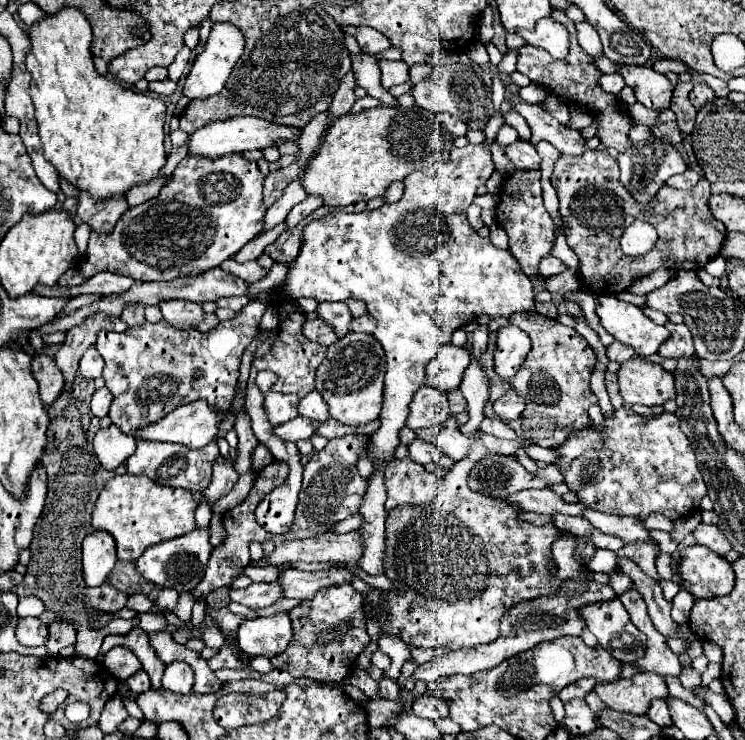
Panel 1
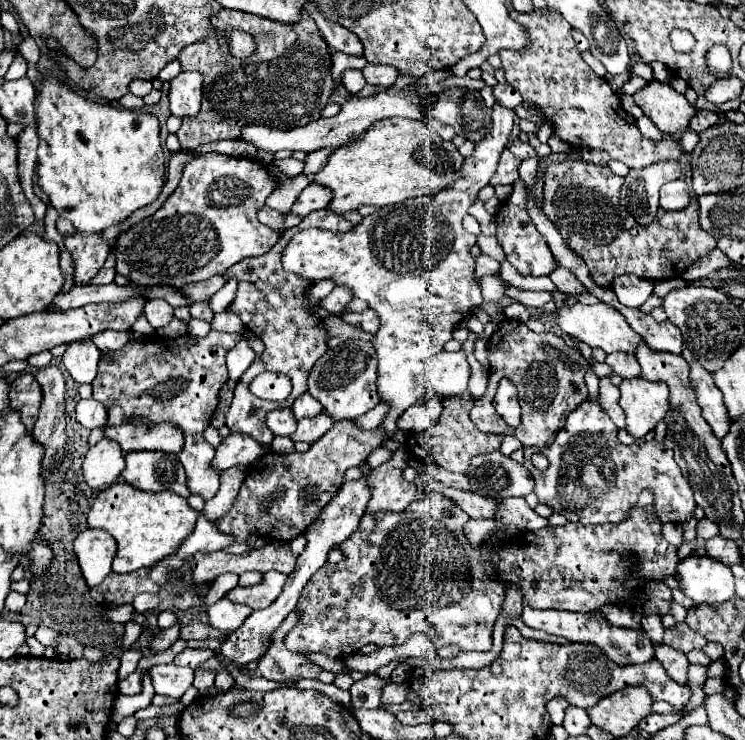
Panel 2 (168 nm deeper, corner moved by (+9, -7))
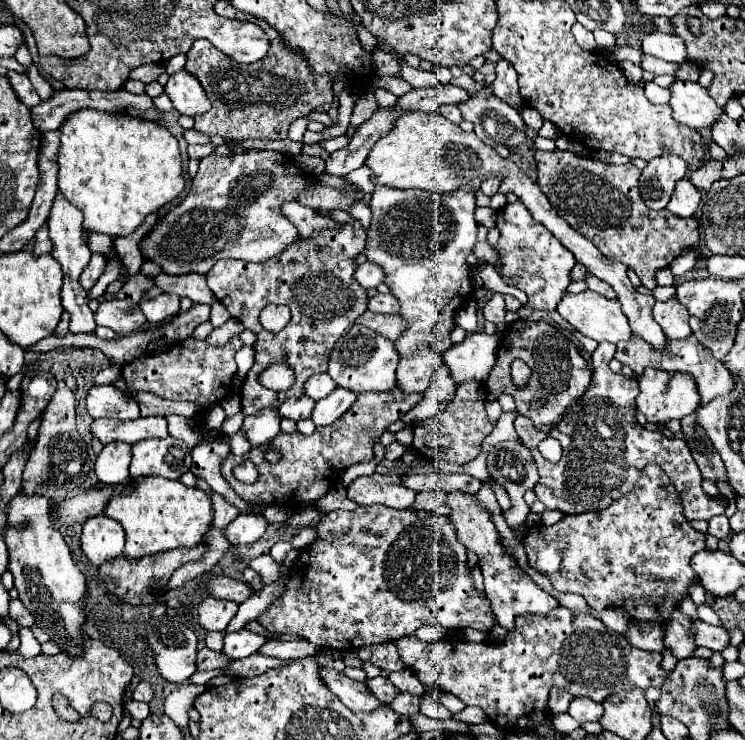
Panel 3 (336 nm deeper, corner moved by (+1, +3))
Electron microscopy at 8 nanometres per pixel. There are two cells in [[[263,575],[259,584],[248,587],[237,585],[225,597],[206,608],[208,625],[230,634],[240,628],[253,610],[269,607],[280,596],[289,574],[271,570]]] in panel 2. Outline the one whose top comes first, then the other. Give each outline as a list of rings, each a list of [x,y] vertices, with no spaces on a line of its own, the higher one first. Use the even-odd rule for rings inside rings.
[[[271,570],[263,575],[264,578],[259,584],[248,587],[237,585],[225,597],[232,603],[239,603],[253,610],[266,609],[280,596],[289,574]]]
[[[222,597],[205,609],[205,616],[207,616],[207,623],[210,627],[230,634],[235,629],[240,628],[248,615],[252,614],[252,611],[253,609],[250,609],[250,607],[232,603],[228,600],[228,597]]]

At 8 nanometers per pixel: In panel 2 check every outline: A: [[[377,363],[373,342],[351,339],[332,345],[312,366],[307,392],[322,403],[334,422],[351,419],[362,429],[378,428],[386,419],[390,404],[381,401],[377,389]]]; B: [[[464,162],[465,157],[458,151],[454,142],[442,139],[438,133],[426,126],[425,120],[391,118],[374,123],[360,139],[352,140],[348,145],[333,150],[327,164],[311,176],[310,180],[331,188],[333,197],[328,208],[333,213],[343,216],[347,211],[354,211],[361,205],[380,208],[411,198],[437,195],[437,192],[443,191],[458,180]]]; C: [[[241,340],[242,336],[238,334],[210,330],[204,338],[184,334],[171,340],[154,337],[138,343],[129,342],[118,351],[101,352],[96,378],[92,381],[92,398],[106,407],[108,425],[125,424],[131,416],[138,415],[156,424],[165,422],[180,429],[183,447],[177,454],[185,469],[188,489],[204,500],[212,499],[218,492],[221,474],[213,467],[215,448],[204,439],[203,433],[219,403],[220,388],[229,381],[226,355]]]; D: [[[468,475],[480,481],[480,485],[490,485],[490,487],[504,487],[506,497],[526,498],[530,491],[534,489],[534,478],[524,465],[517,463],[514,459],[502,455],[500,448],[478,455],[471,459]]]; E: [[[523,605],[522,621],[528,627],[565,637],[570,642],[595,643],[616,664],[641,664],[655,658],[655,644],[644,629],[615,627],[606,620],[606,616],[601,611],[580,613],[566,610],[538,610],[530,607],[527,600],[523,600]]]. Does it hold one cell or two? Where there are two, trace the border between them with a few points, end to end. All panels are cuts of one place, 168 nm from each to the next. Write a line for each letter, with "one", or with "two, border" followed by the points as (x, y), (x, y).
A: two, border (381, 401), (367, 411), (354, 420)
B: one
C: one
D: one
E: one

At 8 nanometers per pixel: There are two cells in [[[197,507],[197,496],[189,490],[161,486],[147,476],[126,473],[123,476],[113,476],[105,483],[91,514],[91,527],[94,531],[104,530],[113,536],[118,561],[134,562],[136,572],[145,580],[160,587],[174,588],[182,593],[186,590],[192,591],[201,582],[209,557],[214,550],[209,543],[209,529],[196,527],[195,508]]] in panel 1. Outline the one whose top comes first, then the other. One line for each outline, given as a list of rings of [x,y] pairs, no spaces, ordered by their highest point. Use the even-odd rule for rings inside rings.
[[[126,473],[105,483],[91,514],[91,527],[113,536],[118,561],[134,562],[150,546],[195,530],[197,507],[197,496],[189,490],[161,486],[147,476]]]
[[[195,528],[188,534],[180,536],[180,538],[173,538],[166,542],[160,542],[147,548],[137,560],[134,560],[134,568],[140,576],[153,584],[174,588],[177,592],[192,591],[201,582],[202,576],[205,575],[209,557],[211,557],[214,548],[209,543],[209,529]]]

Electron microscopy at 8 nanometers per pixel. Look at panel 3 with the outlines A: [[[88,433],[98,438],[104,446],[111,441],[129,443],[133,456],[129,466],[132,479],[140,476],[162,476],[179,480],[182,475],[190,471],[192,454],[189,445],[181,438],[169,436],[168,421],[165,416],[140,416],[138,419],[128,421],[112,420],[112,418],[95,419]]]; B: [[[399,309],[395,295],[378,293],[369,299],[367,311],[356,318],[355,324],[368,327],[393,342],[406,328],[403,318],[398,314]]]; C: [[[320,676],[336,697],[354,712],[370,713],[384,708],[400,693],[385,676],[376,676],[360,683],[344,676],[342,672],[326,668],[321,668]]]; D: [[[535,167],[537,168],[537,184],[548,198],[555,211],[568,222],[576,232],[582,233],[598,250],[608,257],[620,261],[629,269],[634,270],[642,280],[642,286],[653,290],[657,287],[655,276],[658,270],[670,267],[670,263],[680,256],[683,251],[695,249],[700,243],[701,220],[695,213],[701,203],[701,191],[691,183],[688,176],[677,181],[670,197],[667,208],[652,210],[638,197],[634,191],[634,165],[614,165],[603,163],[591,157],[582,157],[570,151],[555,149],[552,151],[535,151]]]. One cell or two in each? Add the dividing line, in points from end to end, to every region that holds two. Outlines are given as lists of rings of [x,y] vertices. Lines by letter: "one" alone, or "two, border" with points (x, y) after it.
A: two, border (169, 436), (164, 438), (144, 438), (130, 445)
B: two, border (367, 310), (384, 314), (397, 314)
C: two, border (365, 682), (367, 688), (387, 705)
D: two, border (667, 208), (677, 216), (684, 217), (694, 214)

